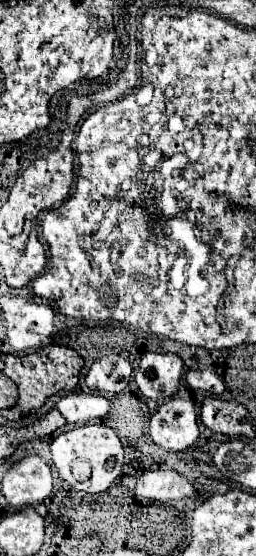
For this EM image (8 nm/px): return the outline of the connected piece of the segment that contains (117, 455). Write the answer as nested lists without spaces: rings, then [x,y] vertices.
[[[86,424],[54,438],[52,462],[64,482],[76,492],[96,494],[96,498],[108,498],[110,486],[120,478],[124,466],[124,446],[116,432],[106,424]]]

